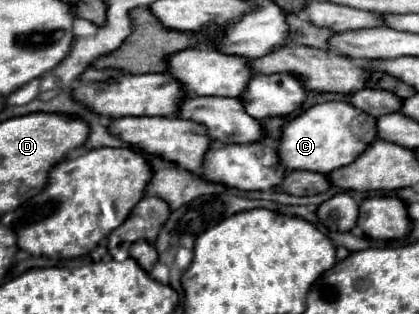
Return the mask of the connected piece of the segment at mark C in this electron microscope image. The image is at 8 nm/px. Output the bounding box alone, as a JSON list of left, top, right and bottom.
[278,101,376,173]

